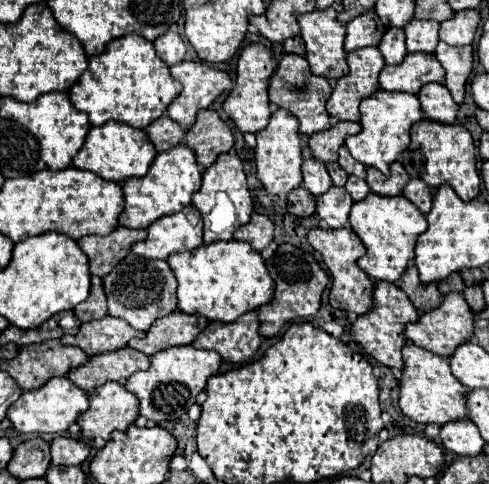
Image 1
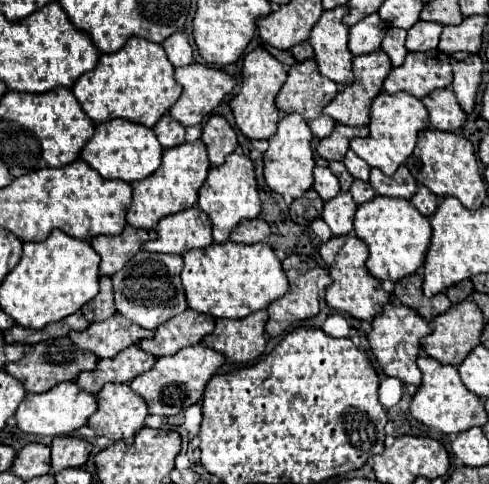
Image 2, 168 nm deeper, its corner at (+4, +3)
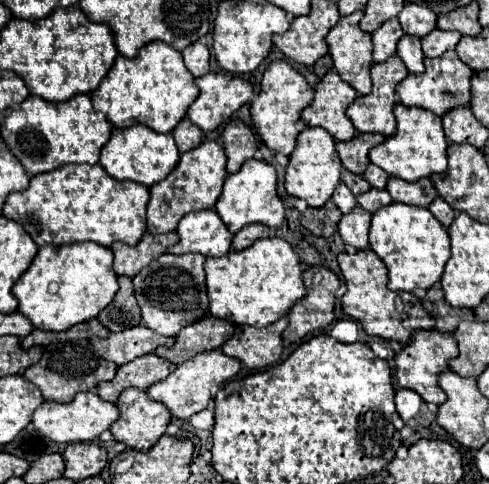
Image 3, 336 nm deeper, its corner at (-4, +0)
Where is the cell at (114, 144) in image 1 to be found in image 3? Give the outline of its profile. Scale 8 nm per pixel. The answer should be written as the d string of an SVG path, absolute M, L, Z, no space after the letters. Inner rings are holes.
M134 124L130 128L114 128L110 140L100 152L100 164L116 180L132 180L144 186L152 186L164 180L178 164L180 152L170 134L156 134L144 124Z

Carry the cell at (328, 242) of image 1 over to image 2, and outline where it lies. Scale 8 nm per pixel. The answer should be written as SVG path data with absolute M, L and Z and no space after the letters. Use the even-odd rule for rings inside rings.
M354 233L348 237L332 237L320 247L320 257L332 271L332 285L326 289L326 303L328 307L348 313L354 319L362 321L372 321L376 315L382 313L382 307L392 301L392 295L386 293L380 285L378 279L374 279L368 269L366 269L366 259L368 259L368 247L364 241L360 241Z

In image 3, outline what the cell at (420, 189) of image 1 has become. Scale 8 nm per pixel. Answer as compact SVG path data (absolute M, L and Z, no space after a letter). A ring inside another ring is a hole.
M438 196L438 198L434 198L434 200L430 202L428 210L434 214L434 218L436 218L444 228L448 228L448 226L452 224L454 216L456 216L456 212L450 208L450 204L448 204L446 200L442 200L440 196Z

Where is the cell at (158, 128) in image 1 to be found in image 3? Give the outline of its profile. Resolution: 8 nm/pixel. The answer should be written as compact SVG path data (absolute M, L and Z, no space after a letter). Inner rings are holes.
M188 118L180 120L180 124L174 128L172 136L174 136L176 146L178 146L180 152L188 152L202 142L202 130L196 128Z

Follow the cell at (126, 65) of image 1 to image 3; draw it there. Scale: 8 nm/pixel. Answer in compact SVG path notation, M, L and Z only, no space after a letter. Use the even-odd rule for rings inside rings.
M164 42L144 44L134 58L118 56L100 86L90 94L96 112L102 112L116 128L144 124L154 132L172 132L196 100L198 88L194 76L184 68L182 54Z

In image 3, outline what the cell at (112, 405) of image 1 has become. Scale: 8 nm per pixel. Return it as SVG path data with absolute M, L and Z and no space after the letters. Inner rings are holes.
M126 388L118 402L120 418L110 426L110 432L116 442L124 442L128 448L146 452L152 448L170 422L170 412L164 404L150 400L144 390Z

